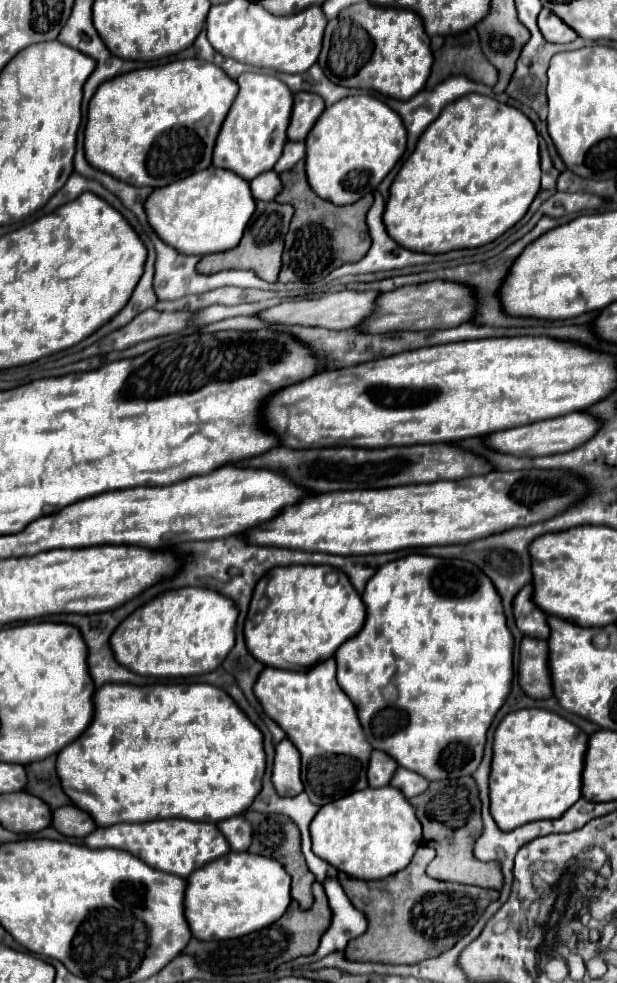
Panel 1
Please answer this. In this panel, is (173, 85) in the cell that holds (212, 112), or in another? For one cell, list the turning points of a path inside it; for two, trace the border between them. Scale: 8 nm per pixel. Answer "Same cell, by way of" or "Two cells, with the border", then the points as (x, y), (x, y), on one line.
Same cell, by way of (215, 107), (193, 101)

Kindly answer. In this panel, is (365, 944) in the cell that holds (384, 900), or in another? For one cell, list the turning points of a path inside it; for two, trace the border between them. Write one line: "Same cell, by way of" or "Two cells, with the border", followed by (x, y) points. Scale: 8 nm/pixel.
Same cell, by way of (375, 922)

